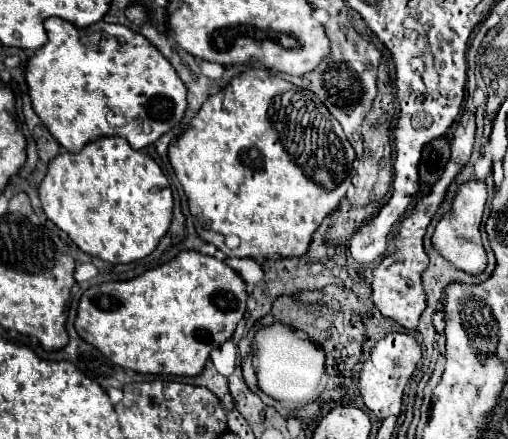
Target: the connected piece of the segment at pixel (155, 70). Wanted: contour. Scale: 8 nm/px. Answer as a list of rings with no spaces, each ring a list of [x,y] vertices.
[[[49,17],[45,21],[45,31],[47,43],[27,59],[25,81],[33,111],[67,151],[81,151],[91,139],[105,135],[121,135],[133,149],[143,149],[181,121],[187,109],[187,87],[177,77],[171,63],[143,35],[105,21],[79,29],[59,17]]]

